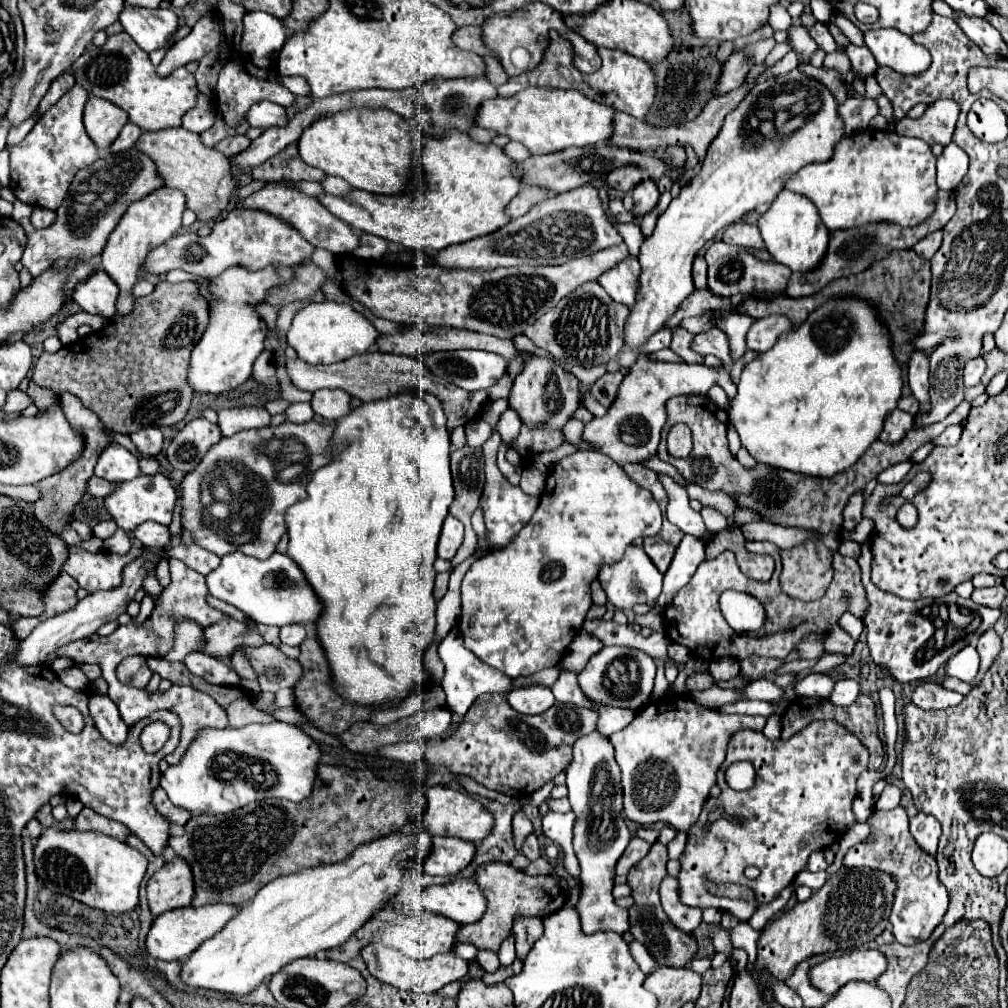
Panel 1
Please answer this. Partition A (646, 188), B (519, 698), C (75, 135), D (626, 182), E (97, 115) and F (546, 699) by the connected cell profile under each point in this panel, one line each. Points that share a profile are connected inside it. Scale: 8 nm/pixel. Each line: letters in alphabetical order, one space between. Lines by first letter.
A
B F
C
D
E

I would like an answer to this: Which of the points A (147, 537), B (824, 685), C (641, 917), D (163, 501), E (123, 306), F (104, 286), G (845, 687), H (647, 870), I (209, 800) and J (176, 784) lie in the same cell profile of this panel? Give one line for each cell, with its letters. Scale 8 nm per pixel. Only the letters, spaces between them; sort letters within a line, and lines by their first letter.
A
B
C H
D
E
F
G
I J

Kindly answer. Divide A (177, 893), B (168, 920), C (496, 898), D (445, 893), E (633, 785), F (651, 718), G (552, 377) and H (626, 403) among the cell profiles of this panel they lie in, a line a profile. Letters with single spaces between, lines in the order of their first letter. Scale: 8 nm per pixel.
A
B
C
D
E F
G
H

